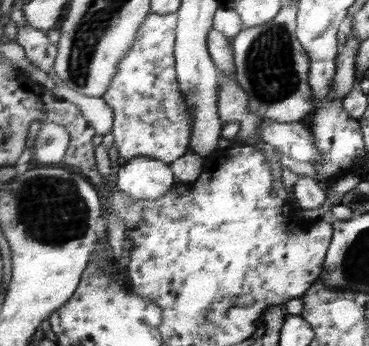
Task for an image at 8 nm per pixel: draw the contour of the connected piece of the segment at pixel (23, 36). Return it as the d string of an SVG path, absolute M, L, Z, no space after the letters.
M29 24L29 27L18 29L17 38L27 57L41 70L49 72L56 66L59 47L54 47L51 39L43 31Z

